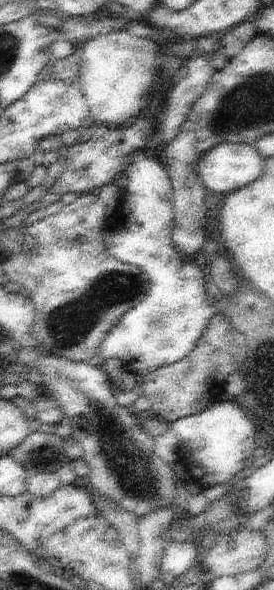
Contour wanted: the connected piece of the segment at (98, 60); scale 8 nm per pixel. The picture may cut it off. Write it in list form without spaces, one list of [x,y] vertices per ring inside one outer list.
[[[115,31],[110,33],[97,32],[97,35],[89,39],[85,44],[85,54],[81,58],[81,76],[78,87],[87,99],[90,110],[90,121],[106,127],[125,126],[131,120],[139,117],[139,112],[149,104],[153,81],[157,78],[162,60],[157,56],[157,50],[161,44],[150,37],[137,37],[129,32]]]

